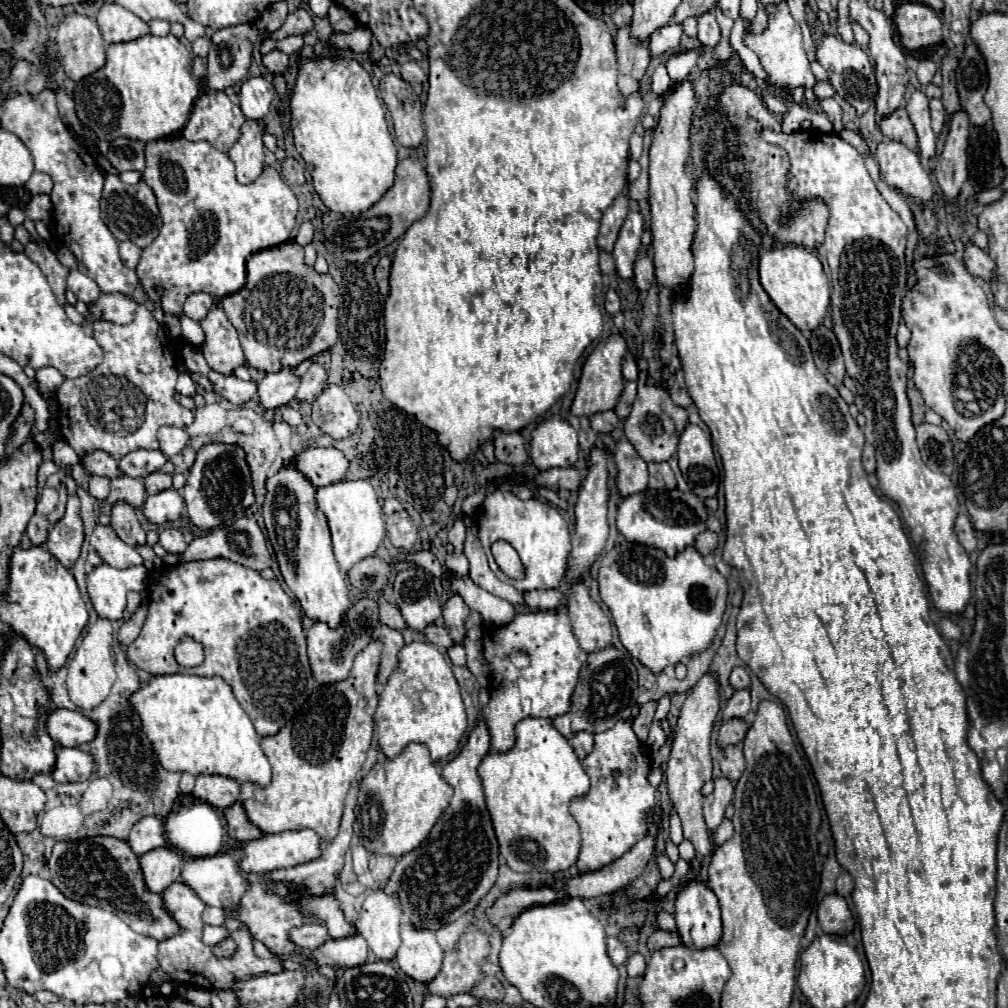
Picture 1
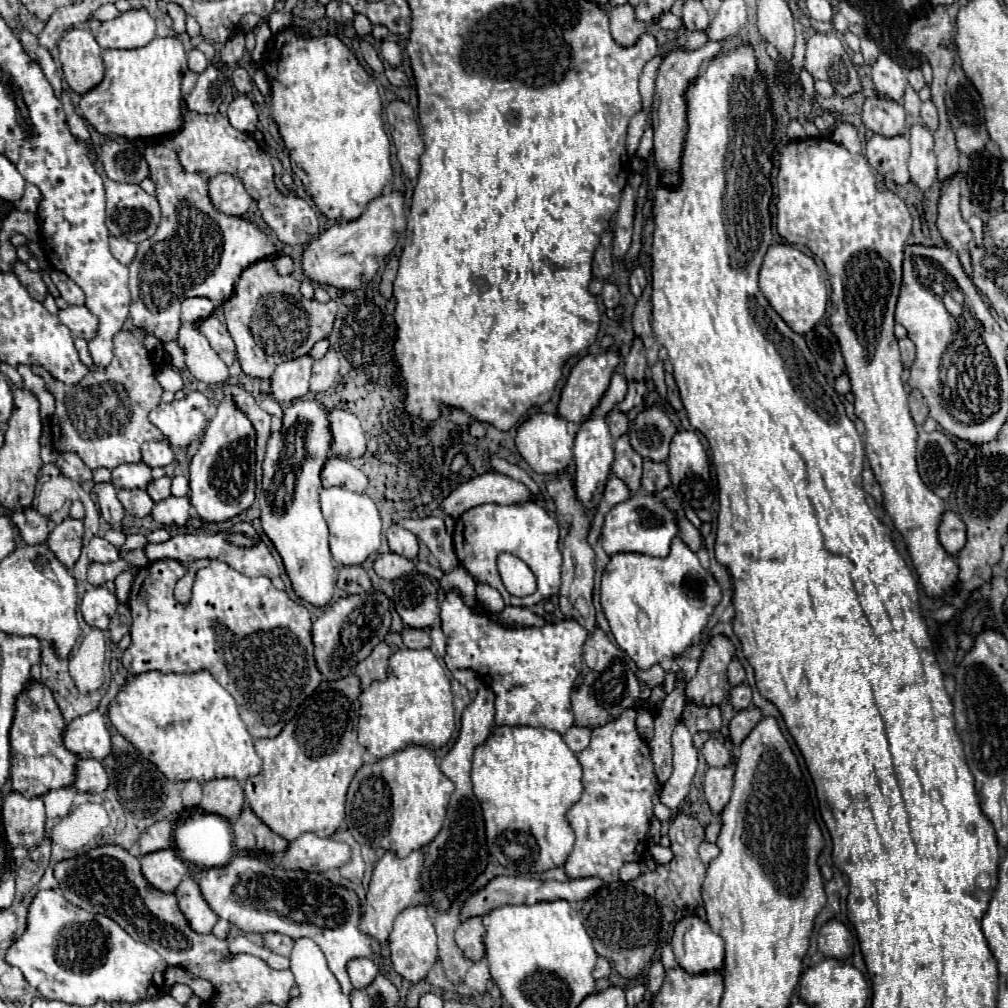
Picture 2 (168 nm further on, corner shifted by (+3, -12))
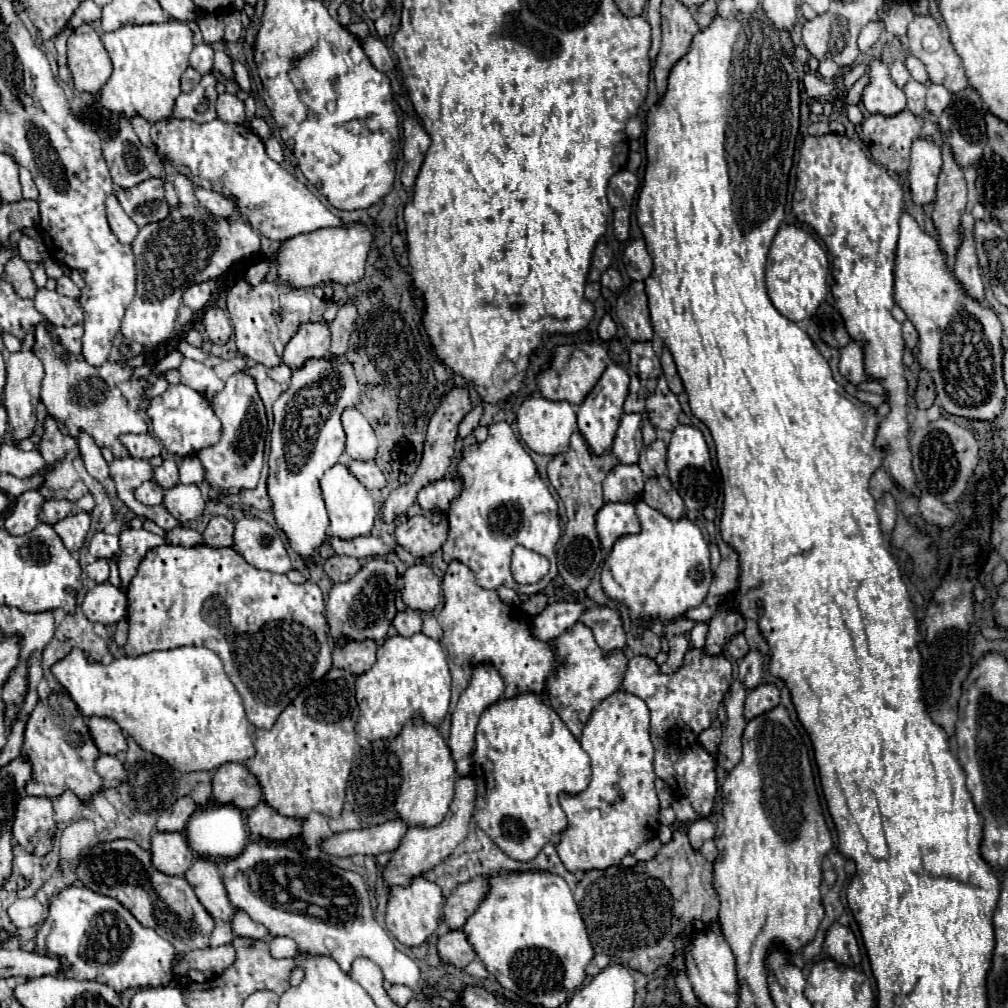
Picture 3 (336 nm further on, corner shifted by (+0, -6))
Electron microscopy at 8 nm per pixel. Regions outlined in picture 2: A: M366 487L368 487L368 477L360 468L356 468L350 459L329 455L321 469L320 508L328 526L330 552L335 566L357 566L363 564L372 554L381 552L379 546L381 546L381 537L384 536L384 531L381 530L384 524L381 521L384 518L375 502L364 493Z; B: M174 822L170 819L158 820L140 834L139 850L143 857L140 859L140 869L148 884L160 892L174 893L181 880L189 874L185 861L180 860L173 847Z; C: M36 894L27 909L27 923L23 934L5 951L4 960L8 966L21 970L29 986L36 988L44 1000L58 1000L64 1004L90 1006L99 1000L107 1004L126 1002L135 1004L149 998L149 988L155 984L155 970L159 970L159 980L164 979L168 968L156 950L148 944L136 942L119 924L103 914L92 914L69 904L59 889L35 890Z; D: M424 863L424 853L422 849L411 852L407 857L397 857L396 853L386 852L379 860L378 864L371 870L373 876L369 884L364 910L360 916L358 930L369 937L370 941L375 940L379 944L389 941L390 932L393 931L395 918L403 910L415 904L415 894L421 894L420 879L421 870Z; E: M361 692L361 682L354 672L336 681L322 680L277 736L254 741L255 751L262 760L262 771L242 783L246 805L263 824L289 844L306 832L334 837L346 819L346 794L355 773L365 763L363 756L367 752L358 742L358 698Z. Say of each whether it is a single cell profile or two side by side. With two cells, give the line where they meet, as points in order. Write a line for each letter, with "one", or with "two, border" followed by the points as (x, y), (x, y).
A: two, border (321, 488), (336, 485), (344, 489), (363, 493)
B: two, border (172, 847), (150, 851), (143, 856)
C: one
D: one
E: one

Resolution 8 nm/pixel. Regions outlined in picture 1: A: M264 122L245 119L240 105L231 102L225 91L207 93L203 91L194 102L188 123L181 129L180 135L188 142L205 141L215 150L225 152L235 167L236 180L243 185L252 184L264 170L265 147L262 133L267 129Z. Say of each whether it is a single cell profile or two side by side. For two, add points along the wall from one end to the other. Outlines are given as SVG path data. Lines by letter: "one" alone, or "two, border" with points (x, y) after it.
A: two, border (245, 119), (237, 142), (226, 152)

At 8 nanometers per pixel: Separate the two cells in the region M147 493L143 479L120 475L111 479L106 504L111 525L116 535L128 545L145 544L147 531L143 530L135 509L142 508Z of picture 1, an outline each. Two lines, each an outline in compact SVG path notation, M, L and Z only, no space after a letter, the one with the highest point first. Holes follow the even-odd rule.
M120 475L111 479L111 489L106 504L110 506L116 501L127 501L127 504L137 509L143 507L146 498L147 493L143 479Z
M116 501L109 509L112 528L125 544L145 544L147 531L143 530L133 506L127 501Z

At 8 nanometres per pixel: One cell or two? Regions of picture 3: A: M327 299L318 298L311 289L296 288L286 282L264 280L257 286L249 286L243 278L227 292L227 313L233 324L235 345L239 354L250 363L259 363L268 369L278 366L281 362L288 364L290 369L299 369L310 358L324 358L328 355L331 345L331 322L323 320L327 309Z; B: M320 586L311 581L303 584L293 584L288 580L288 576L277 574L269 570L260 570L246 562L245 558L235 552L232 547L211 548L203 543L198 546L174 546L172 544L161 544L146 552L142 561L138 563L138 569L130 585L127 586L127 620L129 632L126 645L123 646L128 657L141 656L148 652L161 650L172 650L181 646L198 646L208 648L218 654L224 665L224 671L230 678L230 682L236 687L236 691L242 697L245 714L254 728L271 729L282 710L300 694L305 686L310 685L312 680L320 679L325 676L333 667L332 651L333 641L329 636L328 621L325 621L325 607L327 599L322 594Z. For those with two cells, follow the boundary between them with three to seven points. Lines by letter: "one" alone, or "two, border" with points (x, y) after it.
A: two, border (321, 319), (306, 321), (296, 330), (283, 348), (283, 361)
B: one

